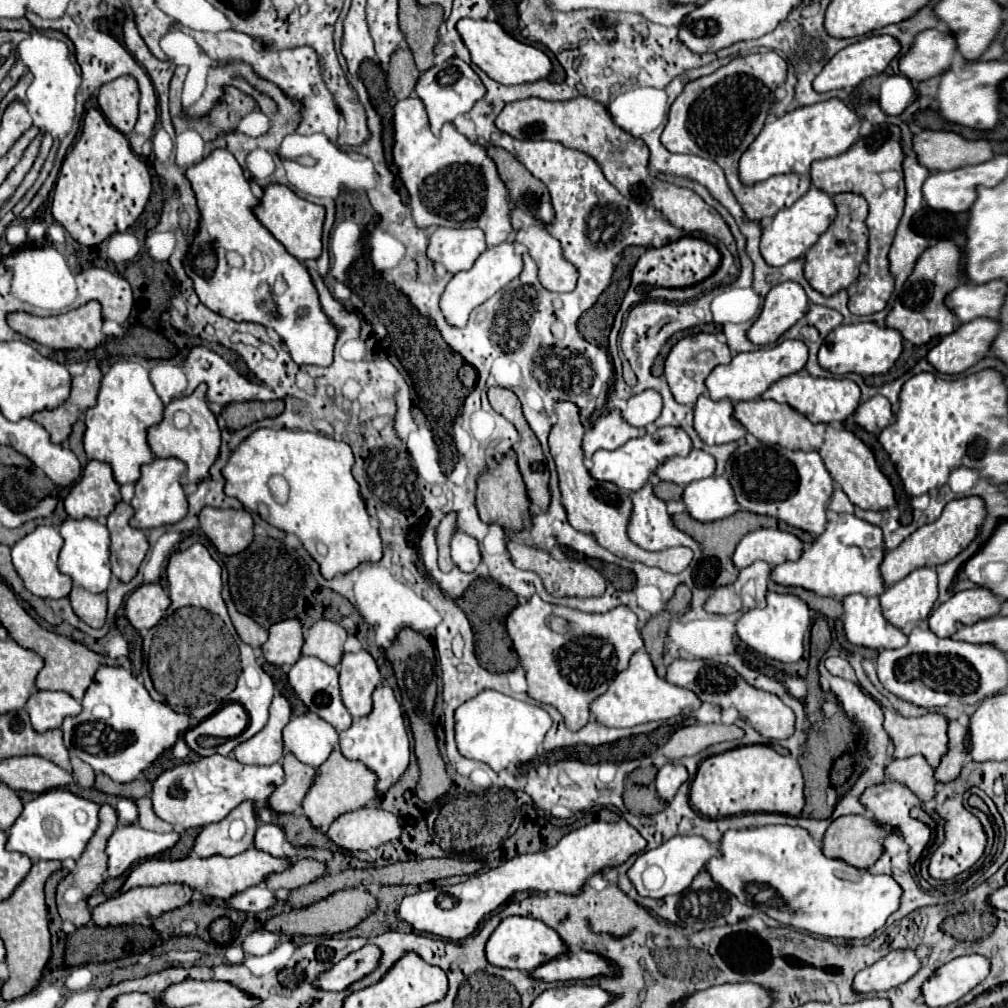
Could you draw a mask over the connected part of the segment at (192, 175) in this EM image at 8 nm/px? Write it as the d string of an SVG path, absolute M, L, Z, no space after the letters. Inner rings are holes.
M216 149L200 163L188 167L186 177L194 187L202 215L200 233L194 236L192 252L194 256L198 256L201 247L210 245L210 251L216 253L216 267L210 277L198 275L196 271L186 272L189 278L194 279L194 289L200 301L214 313L228 319L252 321L264 327L272 327L282 337L290 351L290 357L298 365L332 365L334 343L340 335L340 329L328 319L328 315L324 315L316 287L304 263L288 255L284 245L276 241L272 233L256 219L254 207L260 205L260 199L256 199L250 191L250 183L246 181L244 171L234 155L230 155L226 149ZM228 253L238 253L242 257L242 265L228 265ZM278 277L288 283L288 291L284 295L274 295L274 301L278 303L276 317L260 309L258 287L274 287Z

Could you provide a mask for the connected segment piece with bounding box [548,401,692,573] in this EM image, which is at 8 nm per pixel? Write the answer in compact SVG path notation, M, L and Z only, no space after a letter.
M562 401L556 405L558 423L550 431L550 453L556 463L556 471L560 477L560 491L562 491L562 503L568 513L568 521L574 529L592 533L602 547L606 547L610 553L628 559L628 561L640 561L650 567L660 567L668 573L680 573L684 571L692 561L692 549L690 547L670 547L664 551L646 551L630 541L628 537L628 523L632 517L632 499L628 491L616 487L614 483L604 483L598 479L592 479L590 471L584 465L584 451L582 451L582 439L584 439L584 425L580 421L580 409L570 403Z

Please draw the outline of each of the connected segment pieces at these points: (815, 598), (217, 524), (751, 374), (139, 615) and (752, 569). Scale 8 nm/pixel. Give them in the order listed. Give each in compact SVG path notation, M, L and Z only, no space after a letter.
M770 581L770 589L778 591L778 593L794 593L794 595L798 595L800 599L804 599L808 603L810 609L826 615L828 619L838 619L844 613L844 607L842 607L842 603L838 599L824 599L824 597L820 597L820 595L808 591L808 589L802 589L802 587L780 587L780 585Z
M204 507L200 513L200 529L208 535L214 547L224 555L236 555L252 543L252 517L240 509L216 509Z
M786 339L780 345L772 349L758 349L758 351L748 351L748 353L738 353L728 365L718 365L706 379L706 387L710 391L710 397L714 401L720 399L732 399L734 403L738 401L750 401L762 397L762 393L776 383L782 377L800 373L808 361L808 347L800 339Z
M158 583L142 585L128 597L126 617L138 631L152 629L166 615L170 603L172 601L168 599L168 593L162 585Z
M754 561L752 565L740 569L740 575L738 575L738 579L736 579L736 583L734 583L732 587L734 587L734 591L736 591L738 595L742 595L742 587L744 587L748 581L752 581L752 583L754 583L754 593L752 593L754 605L756 605L756 607L764 607L770 571L772 571L772 567L770 567L768 563L764 563L764 561Z

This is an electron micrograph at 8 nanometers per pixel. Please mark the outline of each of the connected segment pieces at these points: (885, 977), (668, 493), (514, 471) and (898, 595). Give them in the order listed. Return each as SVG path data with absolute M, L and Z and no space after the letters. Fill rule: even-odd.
M892 951L878 963L862 969L852 983L852 991L878 993L896 989L906 983L918 969L920 959L914 955L914 951Z
M658 481L658 483L654 483L654 493L660 499L664 499L664 501L680 501L682 499L682 493L684 493L684 487L680 487L676 483Z
M510 451L508 455L504 455L504 459L496 465L494 471L486 471L478 479L476 507L478 507L480 519L484 523L496 523L502 529L510 529L510 531L526 531L528 527L532 527L530 499L528 499L528 491L524 487L524 479L520 475L514 451Z
M920 567L906 579L888 587L880 595L884 617L894 627L918 625L926 621L938 597L938 575L932 567Z

